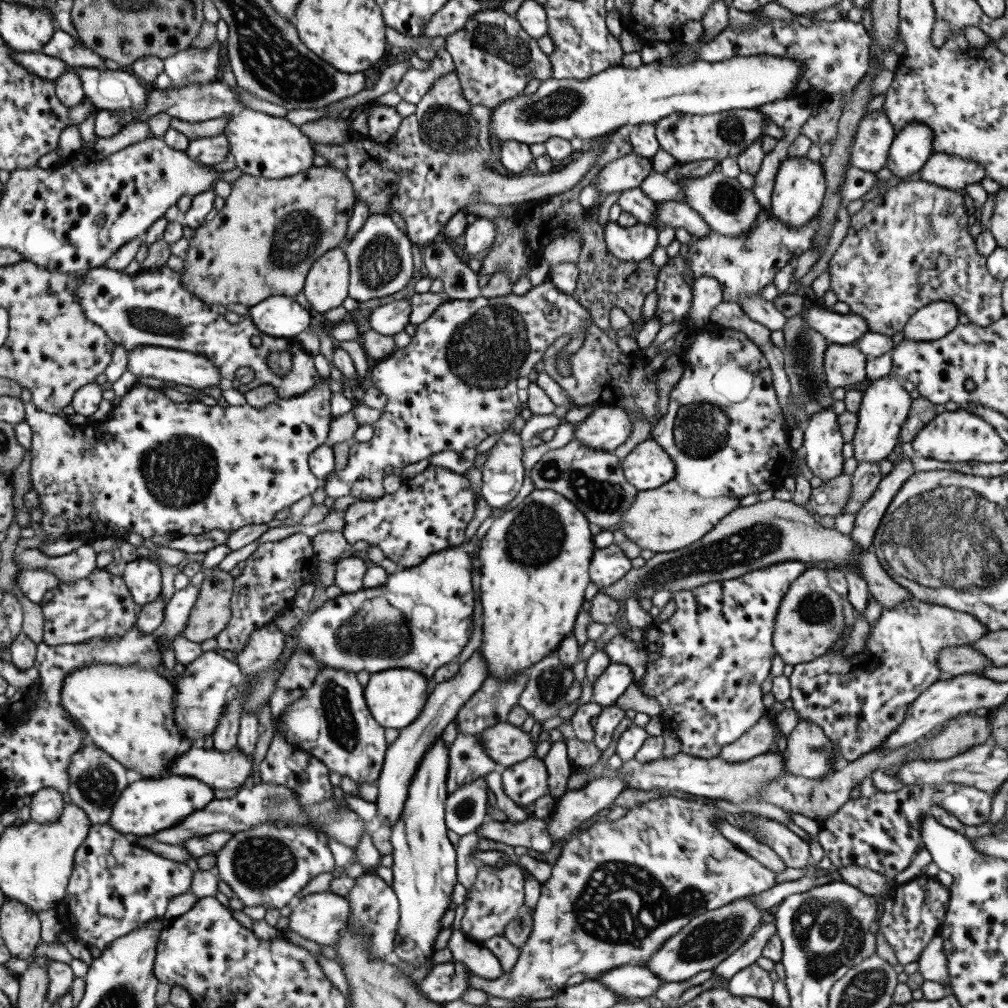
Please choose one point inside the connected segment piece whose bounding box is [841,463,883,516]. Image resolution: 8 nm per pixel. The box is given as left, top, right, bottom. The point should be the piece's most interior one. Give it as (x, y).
(865, 480)

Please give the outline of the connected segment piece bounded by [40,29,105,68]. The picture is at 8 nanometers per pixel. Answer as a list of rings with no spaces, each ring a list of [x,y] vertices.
[[[57,29],[51,40],[41,49],[40,53],[51,58],[58,58],[70,67],[103,68],[105,59],[97,56],[92,50],[86,49],[82,42],[76,43],[70,34]]]

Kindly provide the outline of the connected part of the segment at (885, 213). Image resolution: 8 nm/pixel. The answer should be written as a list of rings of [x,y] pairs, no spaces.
[[[921,178],[900,182],[899,185],[886,189],[883,195],[877,195],[875,198],[866,201],[862,209],[858,210],[851,217],[846,236],[840,246],[838,246],[836,252],[834,252],[832,260],[828,262],[832,292],[836,294],[838,301],[848,304],[851,312],[860,314],[861,318],[866,320],[868,330],[880,332],[880,334],[884,334],[884,336],[894,336],[896,332],[900,332],[900,330],[904,329],[904,325],[908,322],[908,319],[910,319],[917,310],[920,310],[920,308],[932,302],[940,302],[940,300],[942,300],[942,302],[952,302],[961,314],[968,316],[970,323],[974,323],[978,326],[986,327],[992,324],[992,322],[1000,320],[1000,317],[1005,315],[1004,307],[1002,306],[1003,281],[998,280],[989,273],[987,269],[987,258],[981,256],[977,250],[977,244],[970,234],[970,227],[967,224],[967,217],[970,211],[971,209],[963,204],[963,196],[959,191],[942,188],[942,186],[936,186],[936,184],[930,184],[930,182],[926,182]]]

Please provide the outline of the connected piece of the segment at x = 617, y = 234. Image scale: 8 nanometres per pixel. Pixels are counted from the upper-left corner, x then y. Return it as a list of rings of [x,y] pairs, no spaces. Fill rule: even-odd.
[[[608,221],[604,227],[604,238],[608,250],[625,263],[650,258],[657,246],[658,229],[642,223],[622,227],[616,221]]]

